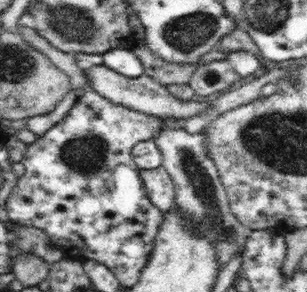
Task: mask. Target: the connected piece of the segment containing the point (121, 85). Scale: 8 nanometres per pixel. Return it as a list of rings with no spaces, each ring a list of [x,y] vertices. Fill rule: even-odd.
[[[103,64],[92,66],[86,69],[84,73],[86,73],[91,82],[91,90],[96,91],[106,100],[123,105],[128,109],[134,109],[151,116],[158,116],[161,119],[173,118],[183,122],[190,117],[194,117],[194,115],[200,115],[200,113],[204,113],[204,111],[210,109],[210,102],[177,99],[168,91],[166,86],[156,83],[148,75],[132,79],[121,75]]]

